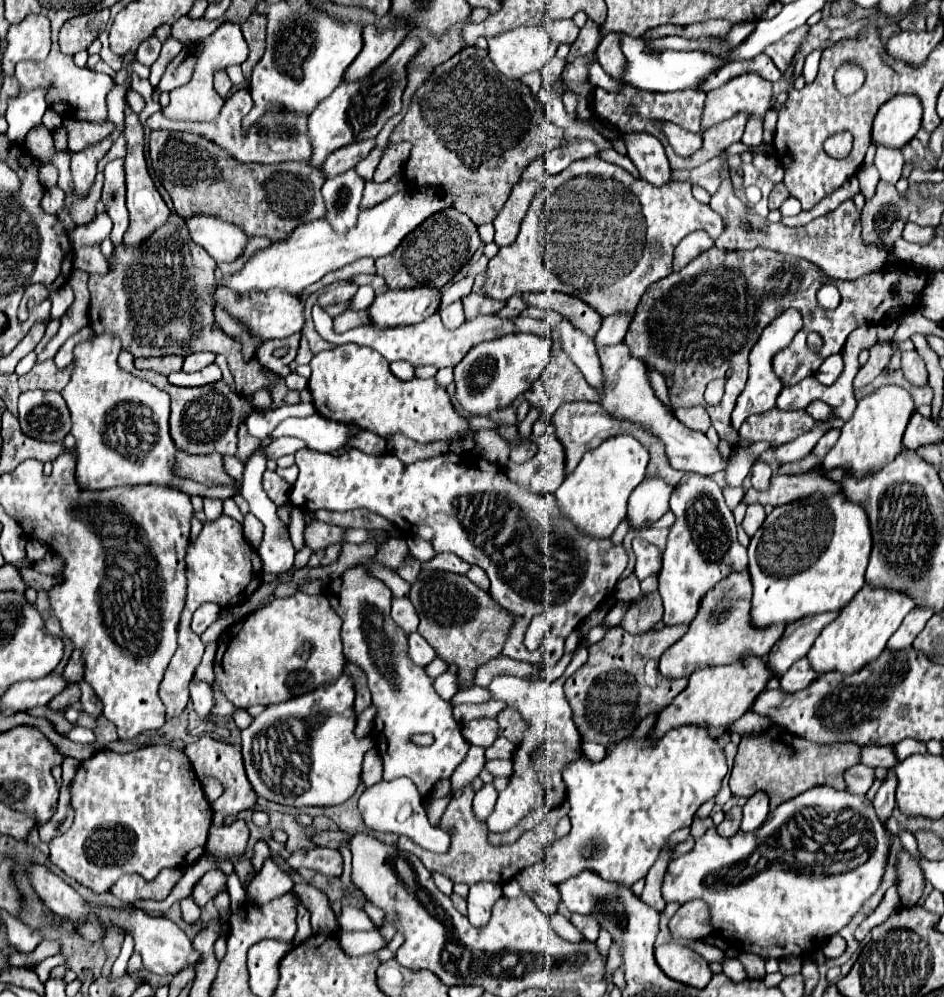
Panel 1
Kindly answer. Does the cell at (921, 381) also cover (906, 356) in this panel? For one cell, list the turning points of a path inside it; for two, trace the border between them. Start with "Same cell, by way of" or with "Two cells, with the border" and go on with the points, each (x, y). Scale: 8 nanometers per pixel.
Same cell, by way of (914, 369)

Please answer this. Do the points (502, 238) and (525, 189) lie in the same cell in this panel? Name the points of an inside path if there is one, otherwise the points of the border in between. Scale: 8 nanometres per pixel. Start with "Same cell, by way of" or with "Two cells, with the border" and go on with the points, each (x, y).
Same cell, by way of (515, 216)

